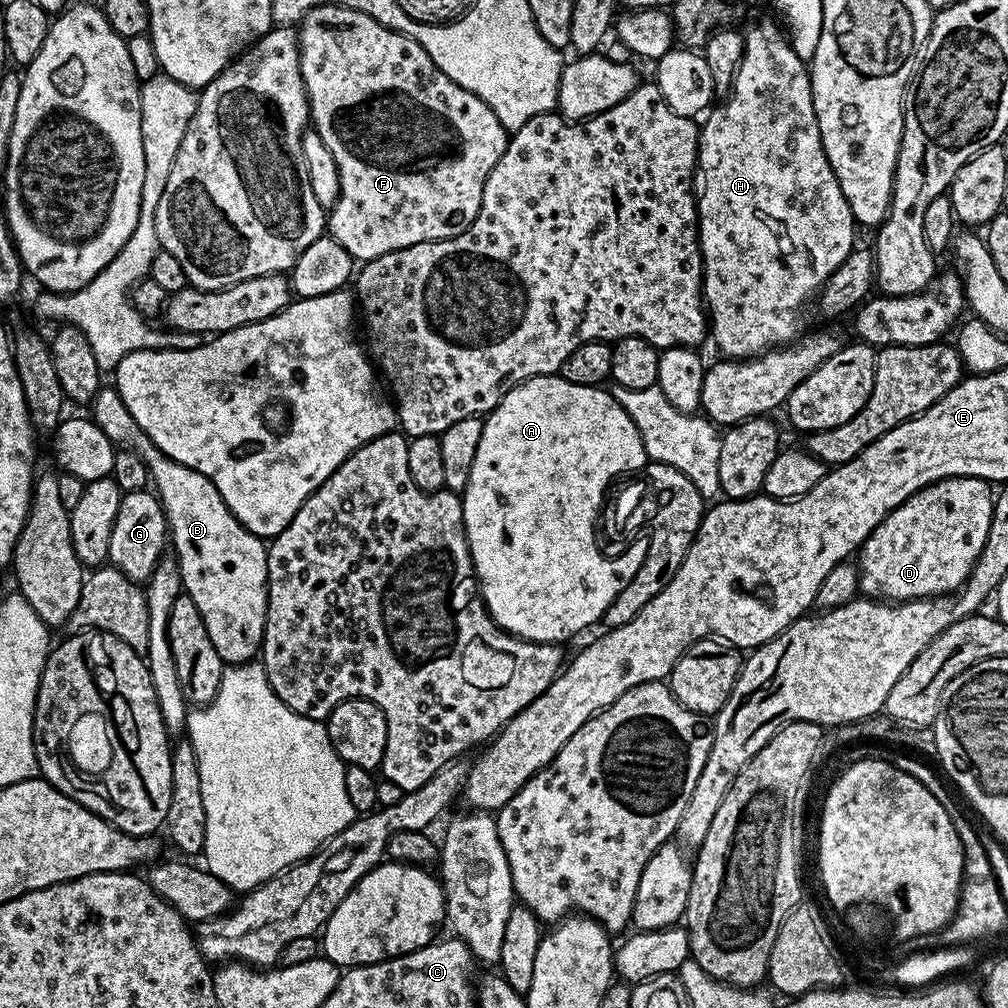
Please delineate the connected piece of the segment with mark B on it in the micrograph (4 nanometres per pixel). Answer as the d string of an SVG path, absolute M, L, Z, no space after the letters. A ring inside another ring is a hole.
M140 438L134 445L134 451L148 469L151 487L164 507L170 544L176 547L174 559L180 566L180 583L187 596L194 598L194 606L198 606L198 614L202 614L202 622L206 622L206 634L210 634L214 650L218 650L225 665L249 663L255 657L252 655L255 652L257 655L264 643L268 605L268 549L265 541L245 530L240 519L228 509L210 478L198 474L198 470L174 462L147 438Z

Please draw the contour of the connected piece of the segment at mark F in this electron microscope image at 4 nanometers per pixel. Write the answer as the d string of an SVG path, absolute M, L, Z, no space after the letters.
M317 3L315 8L304 13L298 24L298 39L300 41L300 76L304 79L304 89L308 92L308 110L311 127L320 136L320 141L330 150L334 162L338 166L340 179L340 197L336 205L327 213L326 228L330 236L337 240L352 256L353 261L367 262L382 254L390 254L394 250L402 250L406 246L421 244L427 240L449 240L462 234L474 222L478 210L482 206L482 190L486 186L486 178L490 170L502 158L508 145L509 133L498 122L494 110L482 102L470 90L458 86L422 50L422 46L414 38L404 36L401 32L382 26L370 14L362 14L353 8L342 8L339 3Z

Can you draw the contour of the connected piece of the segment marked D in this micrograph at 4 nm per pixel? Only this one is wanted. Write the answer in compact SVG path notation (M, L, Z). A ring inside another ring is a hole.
M951 476L945 480L934 482L922 490L918 490L902 506L898 506L888 515L884 521L872 531L866 538L866 542L858 549L858 569L859 569L859 591L865 597L883 600L885 602L903 602L905 600L927 600L934 596L946 596L955 594L963 588L968 581L968 576L972 572L972 567L976 564L976 559L980 557L980 552L984 549L984 543L988 541L988 531L992 521L992 506L994 503L994 488L987 480L979 480L973 476Z

